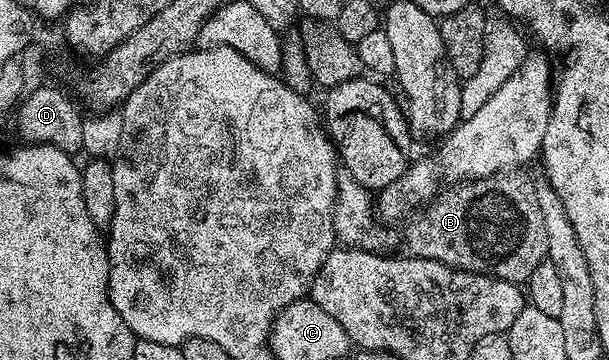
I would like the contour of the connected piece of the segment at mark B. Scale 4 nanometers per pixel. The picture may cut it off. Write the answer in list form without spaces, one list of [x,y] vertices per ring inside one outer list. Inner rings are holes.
[[[507,171],[484,179],[451,184],[443,188],[426,207],[419,217],[411,216],[405,222],[406,245],[410,248],[407,250],[415,257],[432,259],[453,269],[492,275],[515,283],[527,281],[538,264],[547,260],[548,235],[544,232],[544,215],[540,215],[534,181],[526,171]]]

